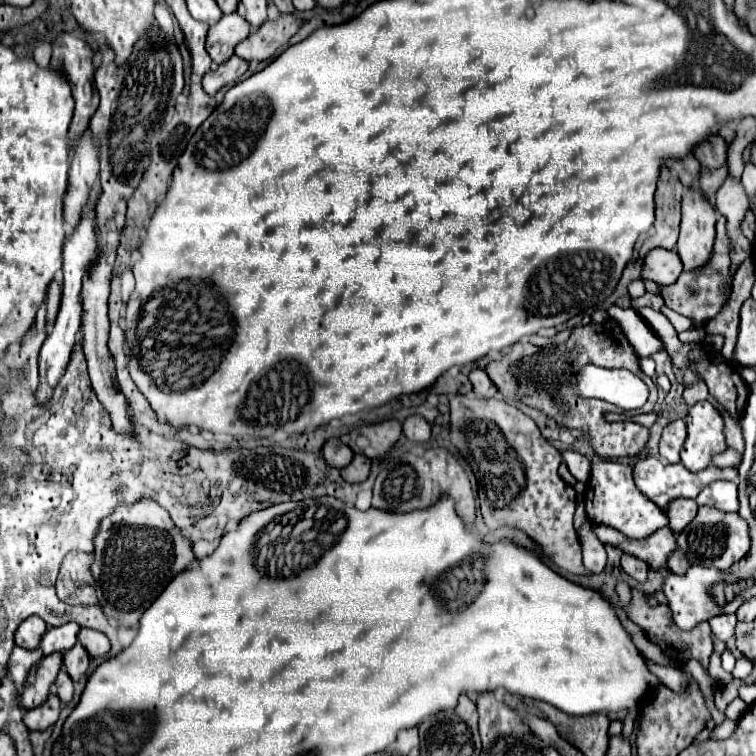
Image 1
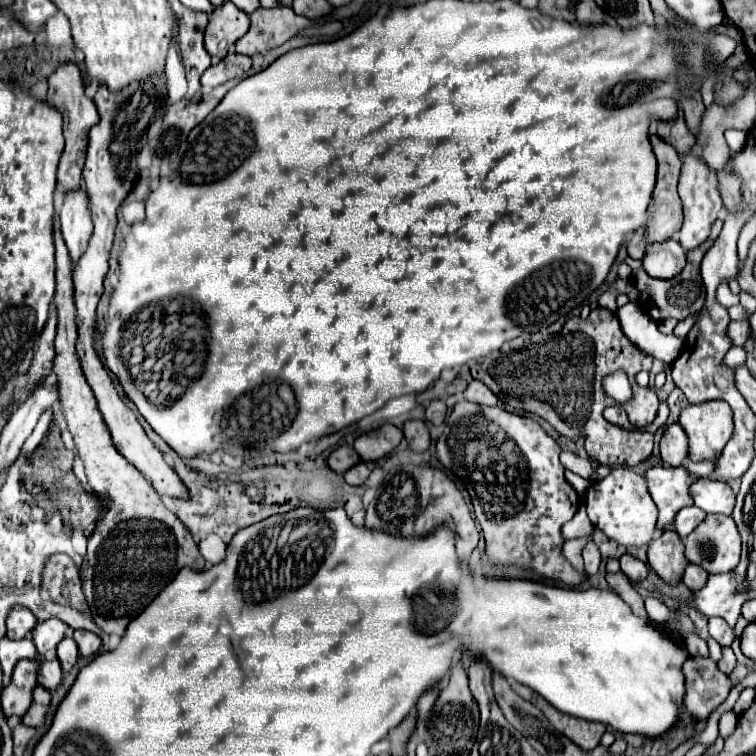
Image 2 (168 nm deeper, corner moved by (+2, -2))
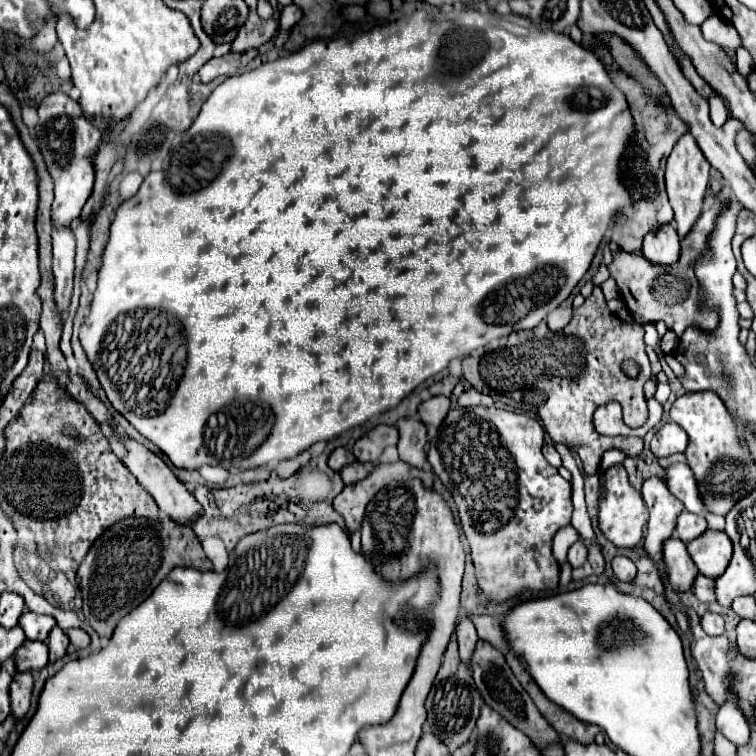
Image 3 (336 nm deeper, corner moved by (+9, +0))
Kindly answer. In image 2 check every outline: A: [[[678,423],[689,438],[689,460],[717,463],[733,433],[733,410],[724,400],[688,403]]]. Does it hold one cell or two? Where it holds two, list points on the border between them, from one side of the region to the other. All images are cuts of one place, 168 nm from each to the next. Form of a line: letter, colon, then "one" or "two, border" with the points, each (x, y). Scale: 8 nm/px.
A: one

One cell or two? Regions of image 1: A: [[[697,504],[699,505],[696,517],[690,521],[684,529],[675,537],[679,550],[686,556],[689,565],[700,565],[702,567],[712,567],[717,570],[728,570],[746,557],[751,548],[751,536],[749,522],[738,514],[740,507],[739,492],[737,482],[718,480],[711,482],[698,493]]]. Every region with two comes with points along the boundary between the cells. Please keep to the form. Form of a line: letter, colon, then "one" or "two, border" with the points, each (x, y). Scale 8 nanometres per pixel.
A: two, border (699, 505), (712, 505), (724, 511), (737, 513)

